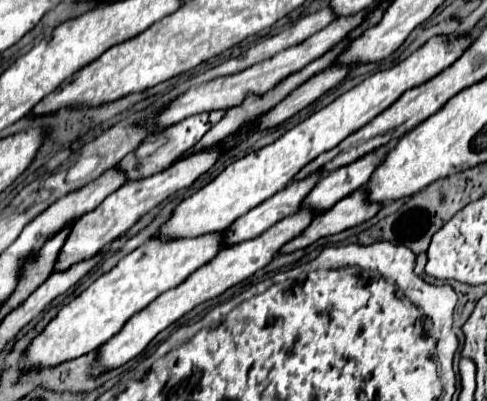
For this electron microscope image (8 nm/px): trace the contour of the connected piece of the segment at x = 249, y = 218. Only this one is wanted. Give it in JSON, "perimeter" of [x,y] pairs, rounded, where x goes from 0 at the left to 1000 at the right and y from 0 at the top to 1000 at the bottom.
{"perimeter":[[[657,431],[645,441],[628,441],[628,451],[604,451],[587,471],[571,476],[563,491],[546,496],[530,516],[513,521],[497,541],[489,541],[464,576],[460,576],[460,611],[476,616],[485,606],[509,601],[530,591],[538,576],[554,571],[563,556],[571,556],[583,541],[595,541],[616,521],[620,496],[628,481],[653,456]]]}

